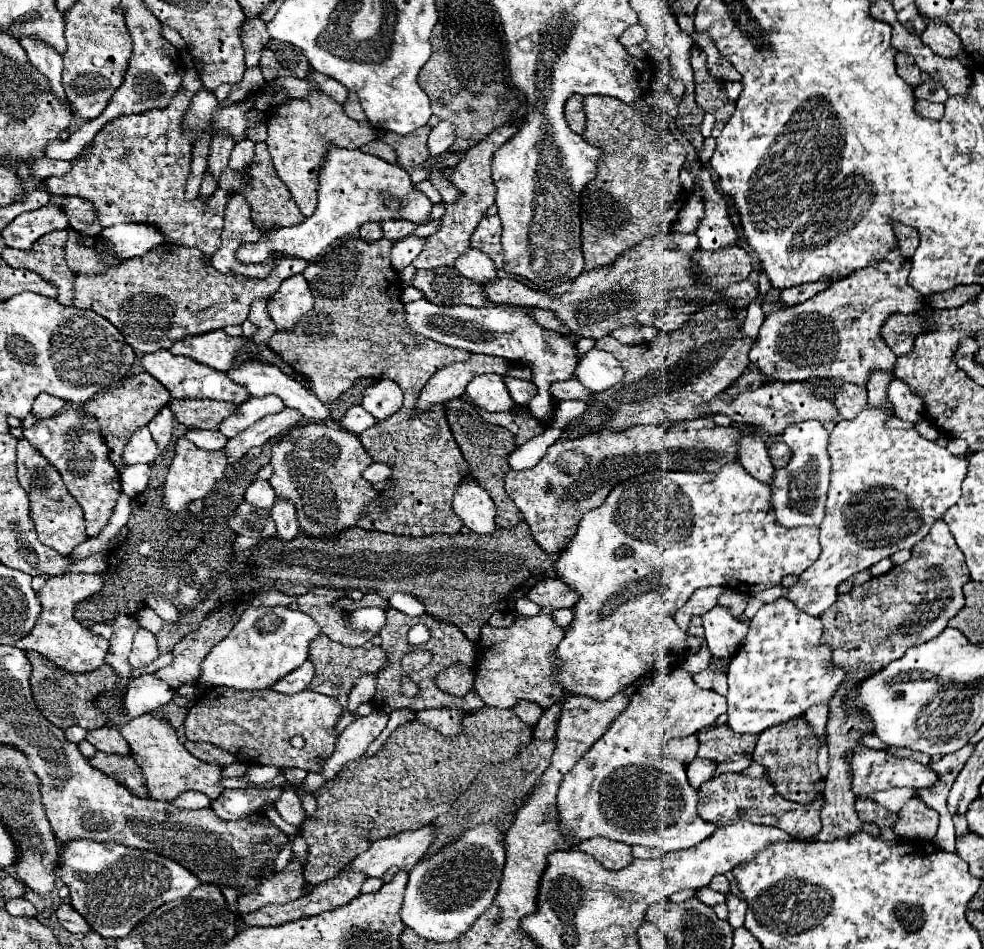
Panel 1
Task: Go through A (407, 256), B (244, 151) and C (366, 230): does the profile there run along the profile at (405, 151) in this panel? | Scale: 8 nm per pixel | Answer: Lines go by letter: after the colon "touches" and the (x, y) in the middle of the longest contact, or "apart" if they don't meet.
A: apart
B: apart
C: apart

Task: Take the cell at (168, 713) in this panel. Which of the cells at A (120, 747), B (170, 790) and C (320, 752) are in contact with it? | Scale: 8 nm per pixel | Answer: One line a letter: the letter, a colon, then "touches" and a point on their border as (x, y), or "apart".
A: apart
B: touches (169, 725)
C: touches (183, 725)

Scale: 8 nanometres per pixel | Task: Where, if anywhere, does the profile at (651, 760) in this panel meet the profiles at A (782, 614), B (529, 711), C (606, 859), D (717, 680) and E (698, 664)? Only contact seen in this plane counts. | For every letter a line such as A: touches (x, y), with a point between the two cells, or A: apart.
A: touches (726, 704)
B: apart
C: touches (605, 837)
D: touches (707, 688)
E: touches (686, 670)

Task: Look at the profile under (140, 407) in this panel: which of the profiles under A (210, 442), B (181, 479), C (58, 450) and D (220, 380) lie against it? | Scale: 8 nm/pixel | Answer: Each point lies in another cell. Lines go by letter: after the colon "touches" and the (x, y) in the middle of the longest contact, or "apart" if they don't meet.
A: apart
B: apart
C: touches (100, 434)
D: touches (159, 381)

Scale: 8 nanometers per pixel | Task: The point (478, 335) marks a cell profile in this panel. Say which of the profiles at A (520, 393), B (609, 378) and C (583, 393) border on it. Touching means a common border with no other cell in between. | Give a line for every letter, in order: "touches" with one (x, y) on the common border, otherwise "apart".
A: touches (536, 391)
B: touches (577, 366)
C: touches (552, 383)

